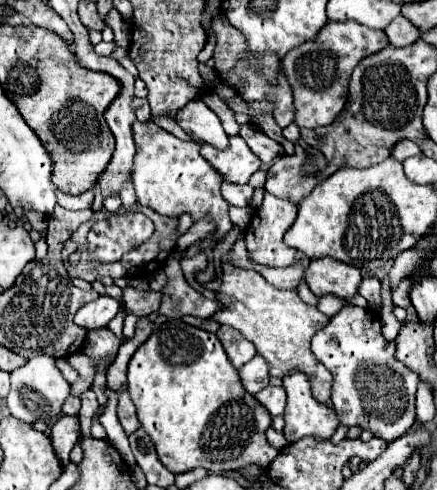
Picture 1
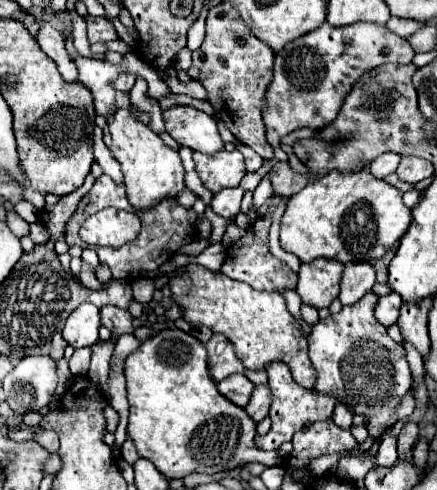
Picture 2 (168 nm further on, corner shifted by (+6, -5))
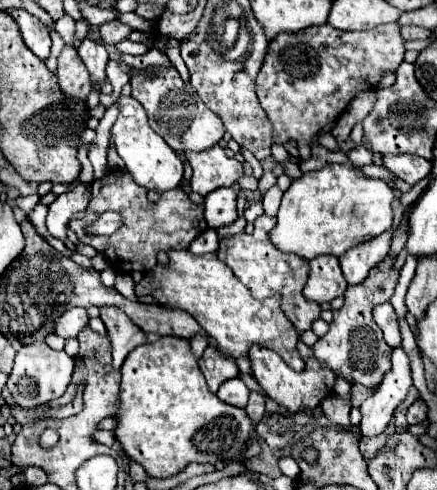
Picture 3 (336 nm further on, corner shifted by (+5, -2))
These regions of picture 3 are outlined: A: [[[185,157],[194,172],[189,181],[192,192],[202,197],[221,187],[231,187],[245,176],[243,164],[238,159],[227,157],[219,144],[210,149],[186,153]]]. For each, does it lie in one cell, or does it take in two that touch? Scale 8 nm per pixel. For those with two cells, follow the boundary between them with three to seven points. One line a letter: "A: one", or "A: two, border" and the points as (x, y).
A: one

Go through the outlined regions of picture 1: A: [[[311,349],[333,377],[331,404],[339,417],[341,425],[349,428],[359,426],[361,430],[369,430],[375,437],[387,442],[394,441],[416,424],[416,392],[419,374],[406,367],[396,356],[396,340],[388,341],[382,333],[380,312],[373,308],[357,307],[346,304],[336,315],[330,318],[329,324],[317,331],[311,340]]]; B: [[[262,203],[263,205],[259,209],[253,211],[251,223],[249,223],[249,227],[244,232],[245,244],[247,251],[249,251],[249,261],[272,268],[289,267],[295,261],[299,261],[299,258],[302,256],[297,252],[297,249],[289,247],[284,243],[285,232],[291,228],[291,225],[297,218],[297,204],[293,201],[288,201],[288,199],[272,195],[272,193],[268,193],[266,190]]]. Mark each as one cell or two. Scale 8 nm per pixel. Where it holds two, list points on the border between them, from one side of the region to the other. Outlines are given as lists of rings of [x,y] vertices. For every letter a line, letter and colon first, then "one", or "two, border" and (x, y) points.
A: one
B: one

